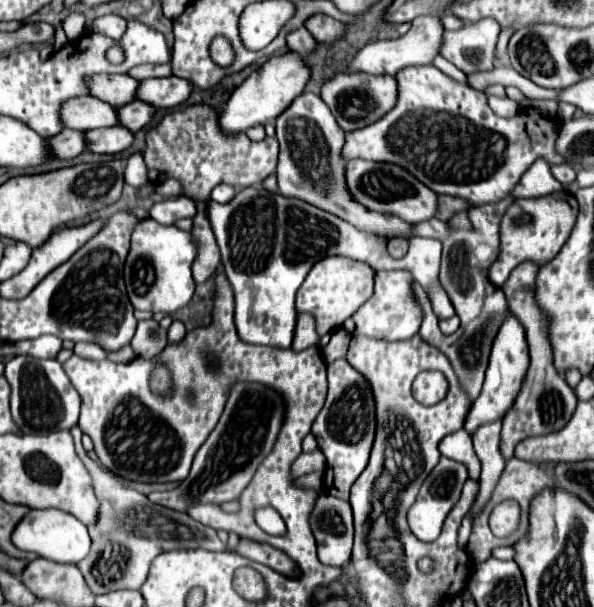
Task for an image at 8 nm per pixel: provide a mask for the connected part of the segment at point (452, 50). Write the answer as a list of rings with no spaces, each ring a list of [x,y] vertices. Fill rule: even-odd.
[[[490,17],[476,23],[466,23],[458,31],[444,31],[440,55],[462,69],[466,75],[476,71],[490,71],[494,67],[498,33],[500,25]]]

